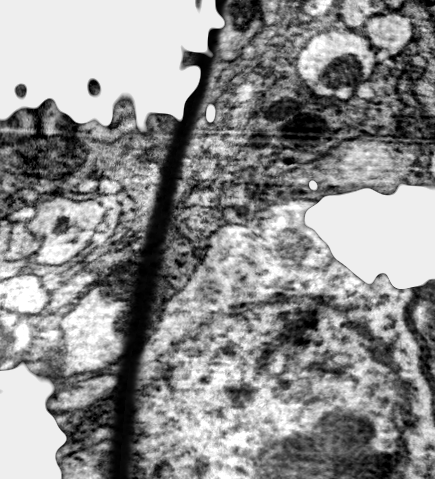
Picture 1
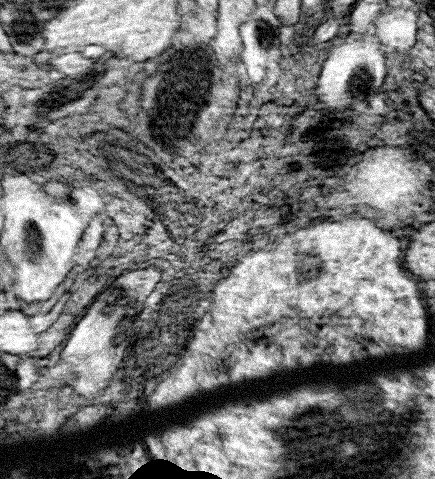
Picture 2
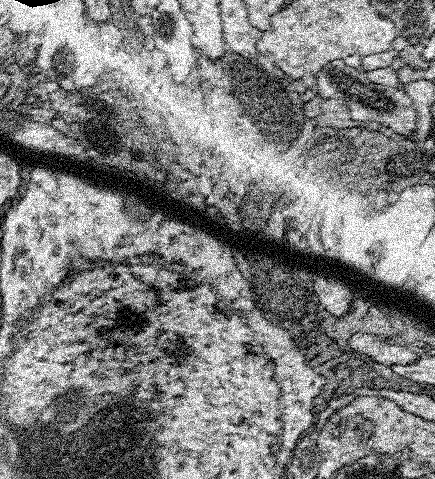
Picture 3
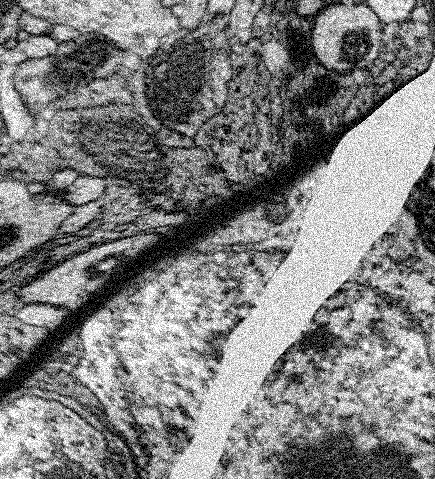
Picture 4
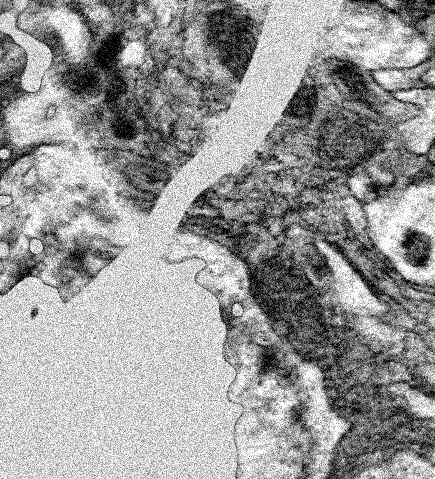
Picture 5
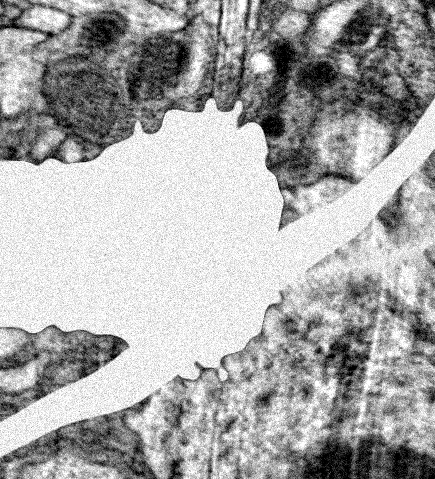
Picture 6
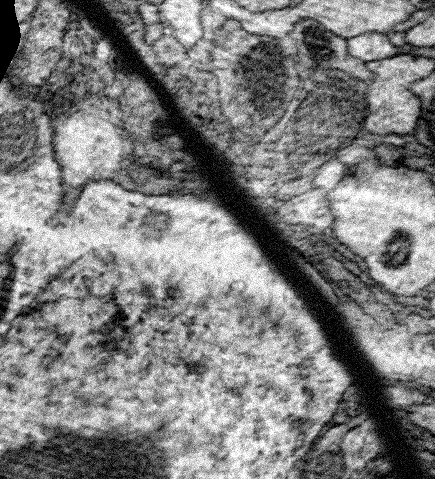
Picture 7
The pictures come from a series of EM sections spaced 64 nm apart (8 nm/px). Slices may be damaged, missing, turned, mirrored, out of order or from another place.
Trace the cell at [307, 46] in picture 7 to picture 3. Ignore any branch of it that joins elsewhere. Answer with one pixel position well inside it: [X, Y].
[367, 101]

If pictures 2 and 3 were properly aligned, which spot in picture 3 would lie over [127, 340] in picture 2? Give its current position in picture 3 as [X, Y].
[313, 286]

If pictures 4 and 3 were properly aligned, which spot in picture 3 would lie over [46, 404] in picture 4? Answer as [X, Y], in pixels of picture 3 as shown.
[371, 405]

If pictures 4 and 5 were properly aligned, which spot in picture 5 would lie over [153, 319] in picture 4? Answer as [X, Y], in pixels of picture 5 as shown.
[246, 378]

